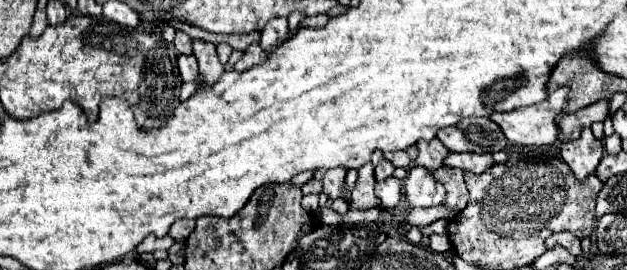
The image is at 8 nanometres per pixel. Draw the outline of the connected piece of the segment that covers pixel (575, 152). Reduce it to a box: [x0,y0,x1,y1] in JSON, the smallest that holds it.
[560,128,604,180]

